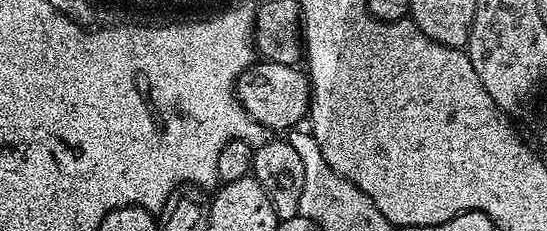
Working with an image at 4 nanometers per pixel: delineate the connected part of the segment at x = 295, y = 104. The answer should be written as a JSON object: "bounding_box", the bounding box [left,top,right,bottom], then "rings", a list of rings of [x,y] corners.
{"bounding_box":[236,61,312,133],"rings":[[[256,61],[236,79],[236,96],[242,109],[246,109],[246,113],[250,113],[250,117],[254,117],[254,121],[261,123],[269,132],[287,133],[307,116],[312,103],[312,84],[299,66]]]}

